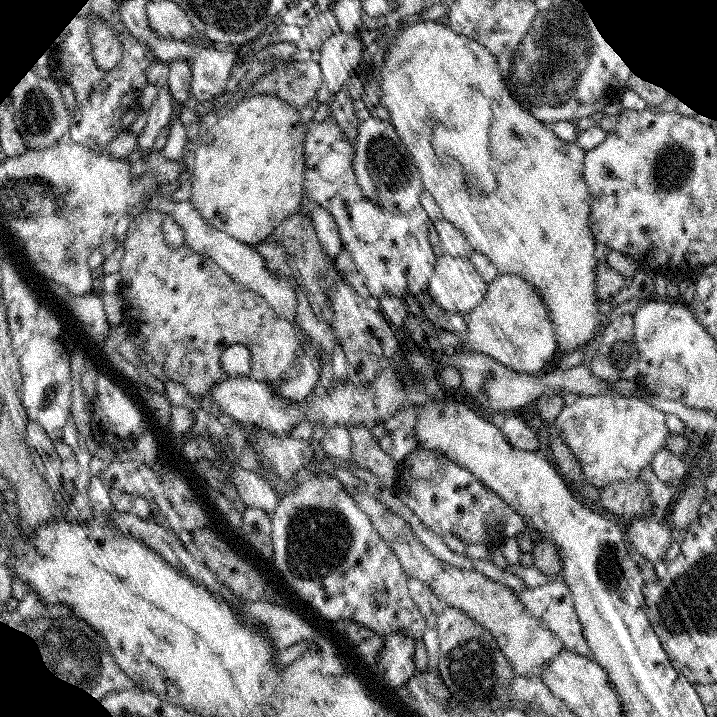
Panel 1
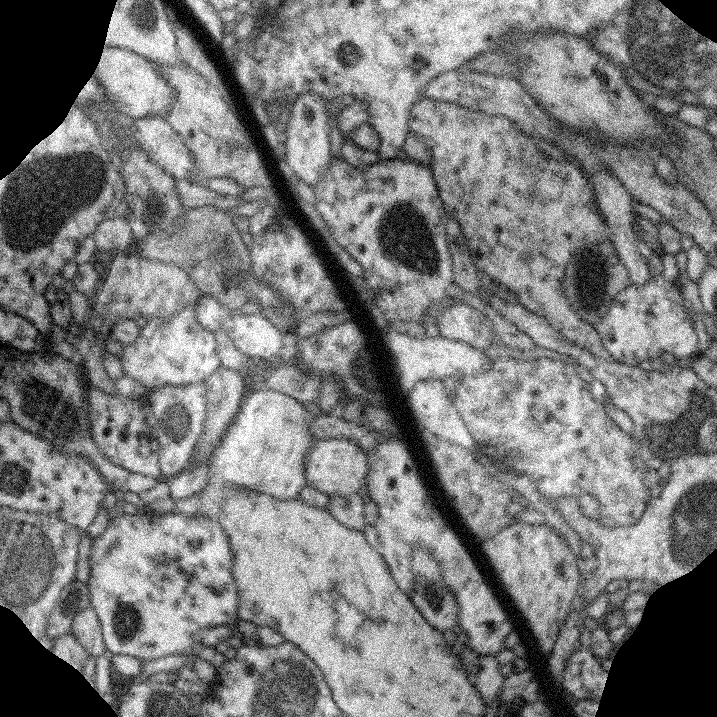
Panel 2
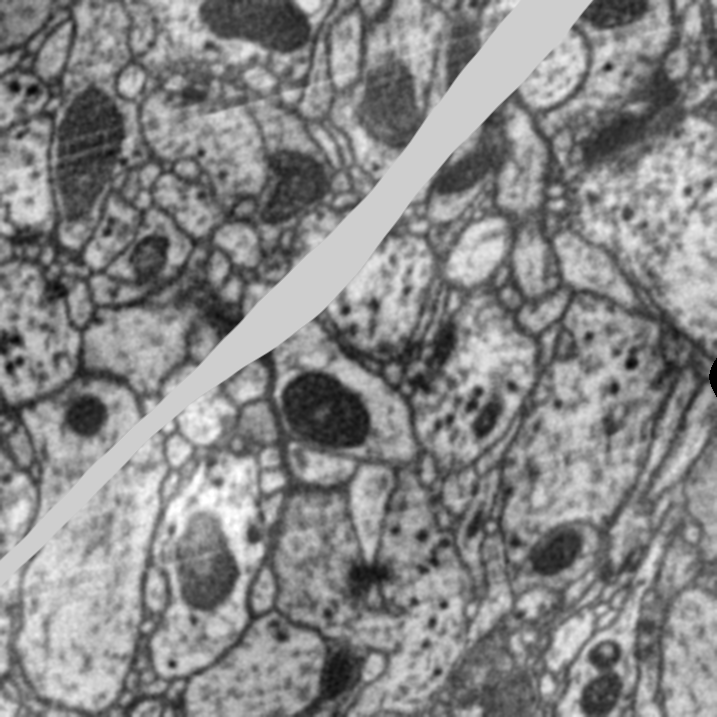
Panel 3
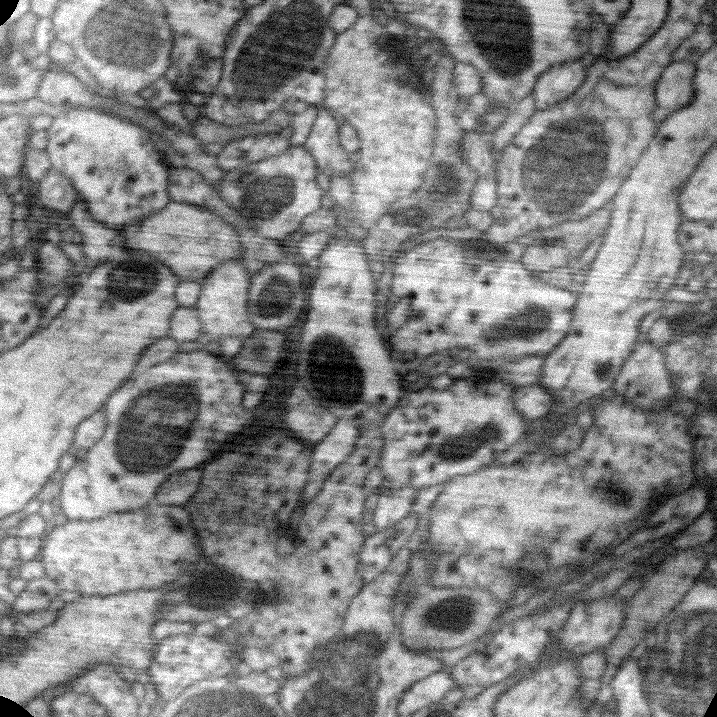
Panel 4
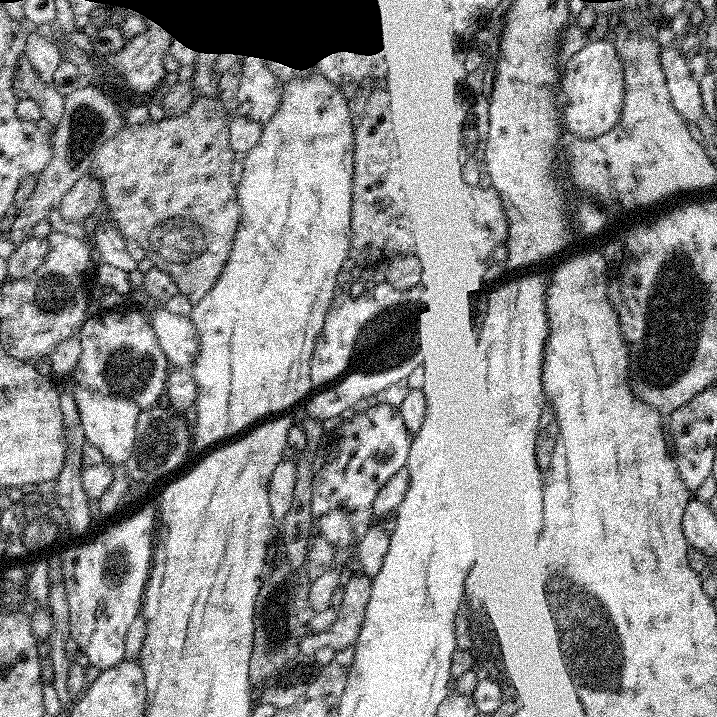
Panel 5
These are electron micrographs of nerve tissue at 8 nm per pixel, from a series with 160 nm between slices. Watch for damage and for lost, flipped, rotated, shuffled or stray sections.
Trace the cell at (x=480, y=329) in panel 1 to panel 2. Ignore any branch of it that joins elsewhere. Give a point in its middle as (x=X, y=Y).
(x=263, y=448)

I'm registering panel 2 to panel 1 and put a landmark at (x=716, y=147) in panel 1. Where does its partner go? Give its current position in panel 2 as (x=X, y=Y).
(x=103, y=638)

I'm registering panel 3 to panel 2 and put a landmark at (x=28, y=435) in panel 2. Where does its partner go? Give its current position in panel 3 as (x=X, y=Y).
(x=56, y=142)

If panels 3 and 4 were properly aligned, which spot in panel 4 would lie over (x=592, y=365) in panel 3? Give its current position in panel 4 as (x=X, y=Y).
(x=584, y=464)

